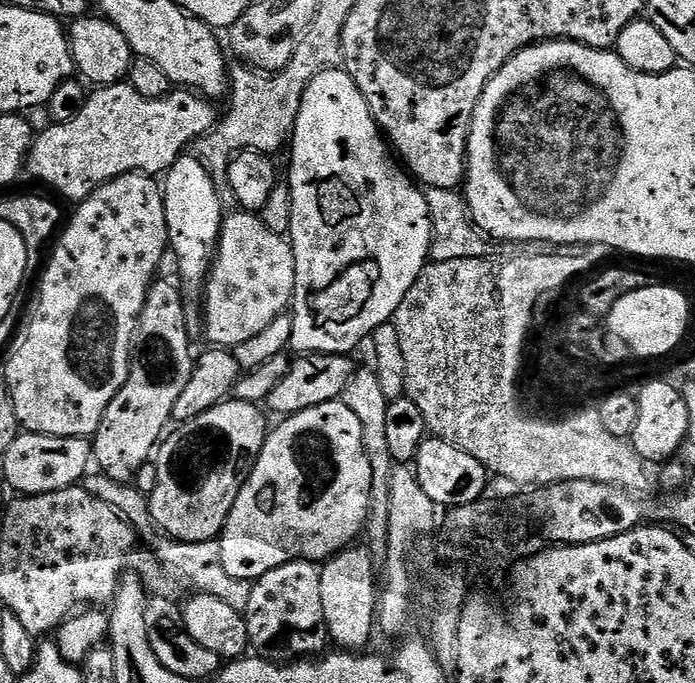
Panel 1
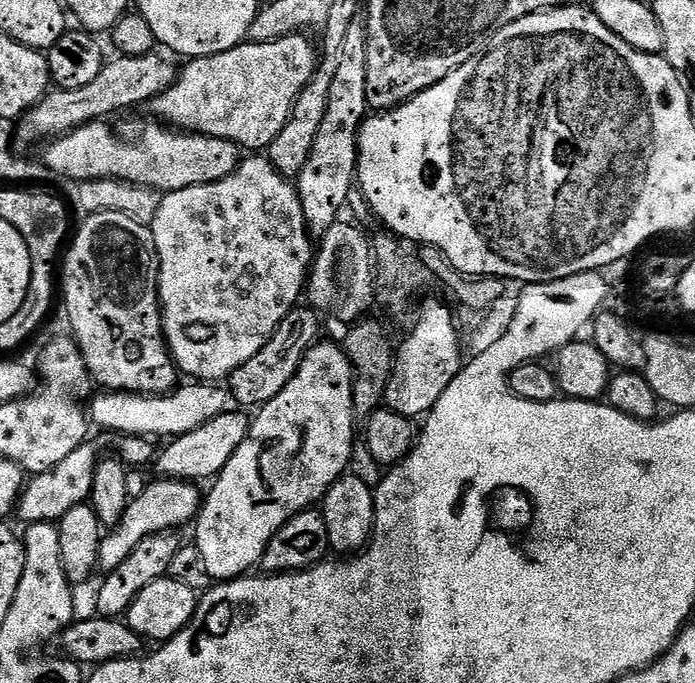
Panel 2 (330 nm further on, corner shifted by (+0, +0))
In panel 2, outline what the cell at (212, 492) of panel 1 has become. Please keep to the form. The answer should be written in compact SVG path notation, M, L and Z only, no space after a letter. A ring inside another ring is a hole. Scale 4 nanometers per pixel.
M156 478L148 485L148 489L140 498L128 501L128 509L120 516L120 521L111 529L112 532L103 537L100 542L99 567L105 573L110 573L126 559L142 542L142 538L153 536L159 532L180 530L183 524L191 525L200 515L202 492L199 492L195 483L186 480L169 480Z

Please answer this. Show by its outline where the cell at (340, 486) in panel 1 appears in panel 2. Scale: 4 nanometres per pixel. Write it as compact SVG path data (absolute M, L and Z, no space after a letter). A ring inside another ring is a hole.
M318 342L305 354L286 390L251 417L246 442L234 450L234 458L226 462L219 476L211 481L212 489L203 497L200 515L194 521L194 547L202 550L206 570L210 570L213 581L239 580L249 575L259 565L270 538L274 538L294 514L319 505L330 486L349 471L354 443L352 363L339 343L324 343Z

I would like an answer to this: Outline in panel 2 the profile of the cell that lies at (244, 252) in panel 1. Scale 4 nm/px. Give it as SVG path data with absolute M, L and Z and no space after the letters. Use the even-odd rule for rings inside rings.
M252 154L249 158L241 159L240 165L226 178L218 182L210 182L202 186L190 186L186 190L166 192L160 197L158 214L154 214L154 222L150 225L154 234L154 246L160 259L160 315L164 321L164 340L172 353L172 360L177 369L184 372L196 382L220 382L231 376L242 362L250 362L276 331L281 322L290 314L292 309L301 303L300 295L304 292L304 283L308 280L310 269L313 267L314 240L308 235L306 218L302 214L302 202L296 193L296 185L289 177L284 176L268 161L267 155Z

